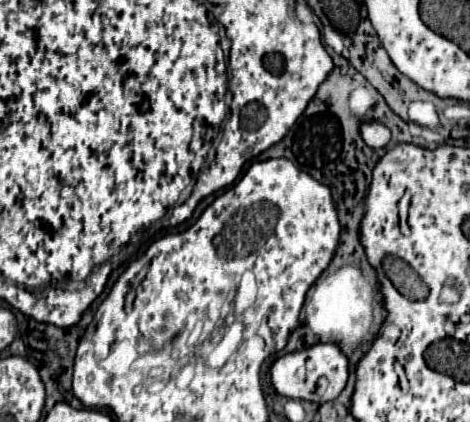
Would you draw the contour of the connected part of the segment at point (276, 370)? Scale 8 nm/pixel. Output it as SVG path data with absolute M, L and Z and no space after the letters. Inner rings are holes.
M315 344L307 350L285 354L273 362L271 382L281 396L309 402L329 402L337 398L347 384L347 356L337 344Z

